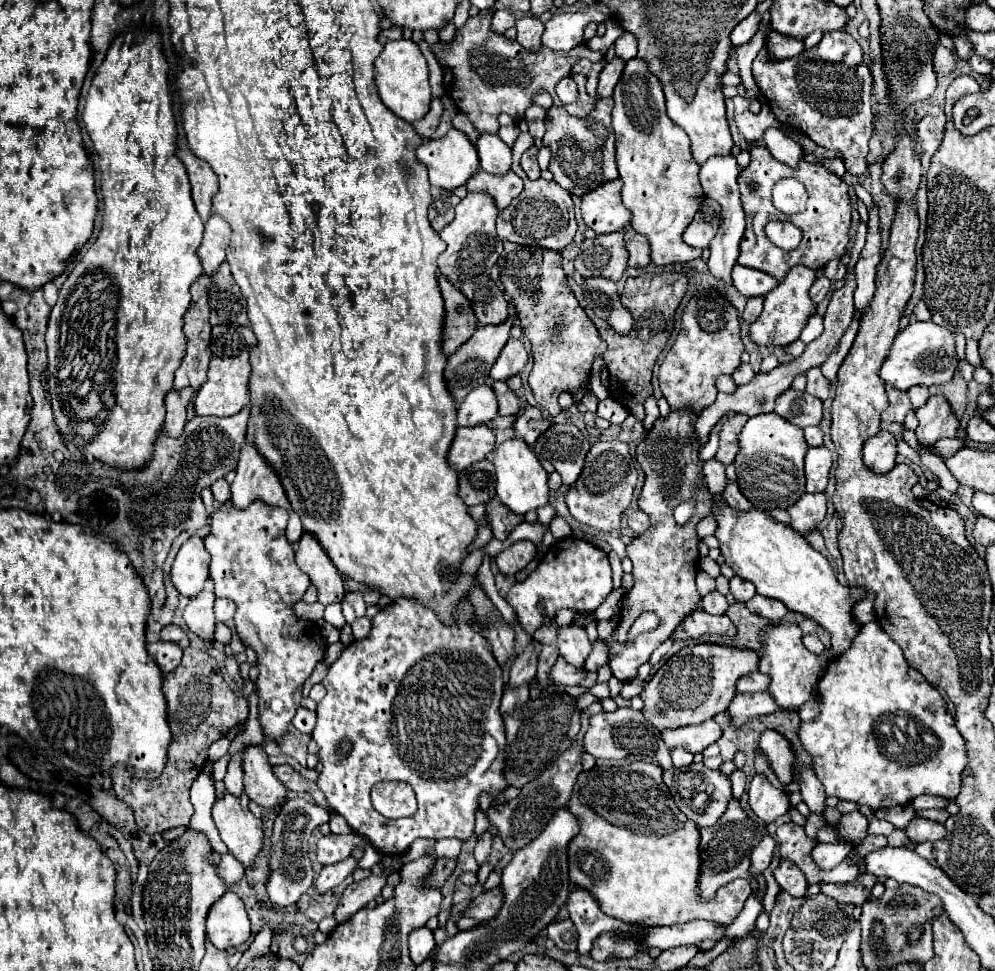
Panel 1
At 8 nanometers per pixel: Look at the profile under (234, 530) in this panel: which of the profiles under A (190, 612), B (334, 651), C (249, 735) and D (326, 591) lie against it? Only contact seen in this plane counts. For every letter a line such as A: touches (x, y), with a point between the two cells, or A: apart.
A: touches (213, 591)
B: touches (324, 652)
C: touches (259, 715)
D: touches (299, 567)

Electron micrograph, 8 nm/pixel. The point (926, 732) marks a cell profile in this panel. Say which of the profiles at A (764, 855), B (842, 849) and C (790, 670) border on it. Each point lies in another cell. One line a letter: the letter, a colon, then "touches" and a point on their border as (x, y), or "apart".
A: apart
B: apart
C: touches (821, 677)

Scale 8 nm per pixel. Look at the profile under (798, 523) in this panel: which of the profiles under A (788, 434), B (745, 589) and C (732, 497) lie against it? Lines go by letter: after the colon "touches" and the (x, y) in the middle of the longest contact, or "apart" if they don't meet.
A: touches (796, 501)
B: apart
C: apart

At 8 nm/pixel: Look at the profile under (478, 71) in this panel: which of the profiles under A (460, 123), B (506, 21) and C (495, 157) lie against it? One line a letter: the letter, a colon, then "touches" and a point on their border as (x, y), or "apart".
A: touches (470, 120)
B: touches (490, 27)
C: touches (488, 132)

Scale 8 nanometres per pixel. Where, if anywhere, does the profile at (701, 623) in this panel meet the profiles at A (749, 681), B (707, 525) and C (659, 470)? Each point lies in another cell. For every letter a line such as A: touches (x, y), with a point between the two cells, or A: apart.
A: apart
B: apart
C: touches (688, 614)

